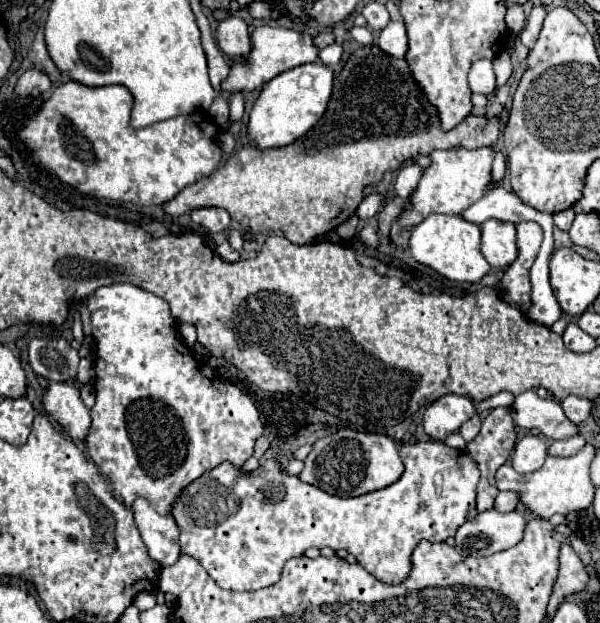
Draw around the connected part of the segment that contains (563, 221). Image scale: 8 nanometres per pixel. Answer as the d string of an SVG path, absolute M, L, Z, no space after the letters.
M569 208L568 210L564 210L562 212L559 212L558 214L554 214L554 224L560 228L566 231L570 228L572 221L575 218L575 212L573 208Z

